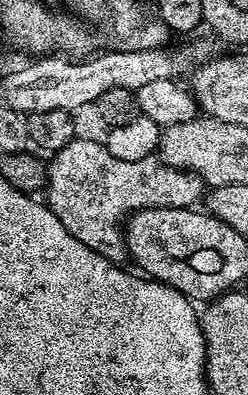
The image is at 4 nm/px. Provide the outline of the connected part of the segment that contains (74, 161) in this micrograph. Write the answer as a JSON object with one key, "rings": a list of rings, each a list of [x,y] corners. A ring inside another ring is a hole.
{"rings":[[[77,136],[70,140],[70,144],[66,144],[66,148],[57,150],[51,155],[48,162],[46,205],[52,209],[54,216],[58,216],[58,220],[62,220],[62,224],[66,224],[70,236],[82,240],[86,248],[106,256],[112,262],[119,263],[120,257],[123,259],[126,254],[124,232],[120,225],[128,215],[136,213],[137,210],[163,206],[192,208],[199,203],[196,201],[203,196],[204,190],[206,191],[206,183],[190,170],[170,167],[156,156],[137,161],[118,160],[110,154],[103,141],[95,142],[92,138]]]}

